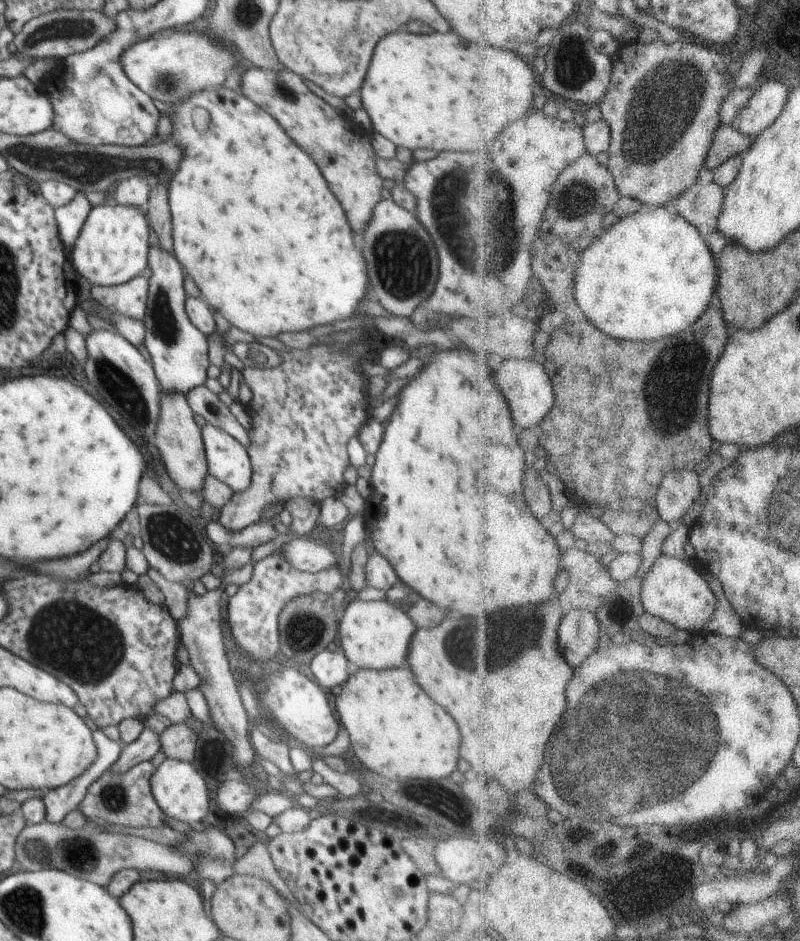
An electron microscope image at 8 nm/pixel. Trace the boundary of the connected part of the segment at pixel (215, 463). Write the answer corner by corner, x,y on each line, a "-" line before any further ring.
210,423
201,428
201,435
208,473
224,482
233,493
247,490
251,486
252,464
246,447

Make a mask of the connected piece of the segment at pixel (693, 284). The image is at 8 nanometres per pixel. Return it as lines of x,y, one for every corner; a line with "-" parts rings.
648,207
634,216
620,220
604,236
596,238
581,254
574,294
586,319
606,334
626,340
662,340
673,338
696,322
712,308
720,286
720,271
712,248
700,230
688,222
674,207

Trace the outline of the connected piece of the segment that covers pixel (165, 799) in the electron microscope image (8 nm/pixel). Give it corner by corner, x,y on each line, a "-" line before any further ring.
165,759
162,764
154,769
154,774
149,779
152,796
158,808
170,816
192,827
199,827
200,820
206,818
210,810
210,797
206,781
190,762

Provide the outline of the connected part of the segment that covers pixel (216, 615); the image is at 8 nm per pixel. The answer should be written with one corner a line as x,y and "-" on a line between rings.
185,581
184,584
188,584
188,614
186,618
180,618
177,621
177,632
179,643
184,644
188,649
190,654
190,665
194,667
196,673
202,678
201,684
198,686
197,690
202,692
202,698
208,702
208,708
210,708
210,718
214,720
214,728
220,731
230,742
232,742
233,748
233,759
232,761
236,764
234,768
241,770
241,767
249,766
254,762
254,749
251,745
251,740
249,738
250,725
246,715
246,710
240,701
240,694
237,689
237,682
234,681
234,676
230,672
230,664
228,663
228,658
226,657
226,650
224,642
222,640
222,630
220,626
220,601
222,598
222,593
224,590
214,590
208,591
206,594
196,594
193,588
193,583
190,581

